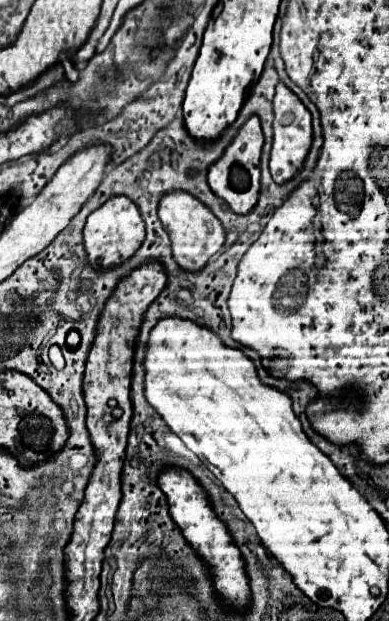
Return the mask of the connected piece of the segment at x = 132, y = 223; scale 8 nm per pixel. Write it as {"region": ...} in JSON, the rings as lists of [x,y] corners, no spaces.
{"region":[[[124,195],[108,199],[102,207],[90,213],[84,225],[84,245],[88,261],[94,269],[114,269],[116,265],[126,263],[144,243],[144,221],[140,217],[138,207]]]}

